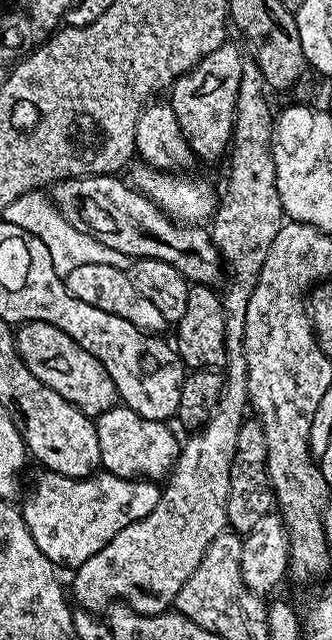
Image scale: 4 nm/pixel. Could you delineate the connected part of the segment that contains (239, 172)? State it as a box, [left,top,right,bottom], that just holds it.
[70,88,286,614]

